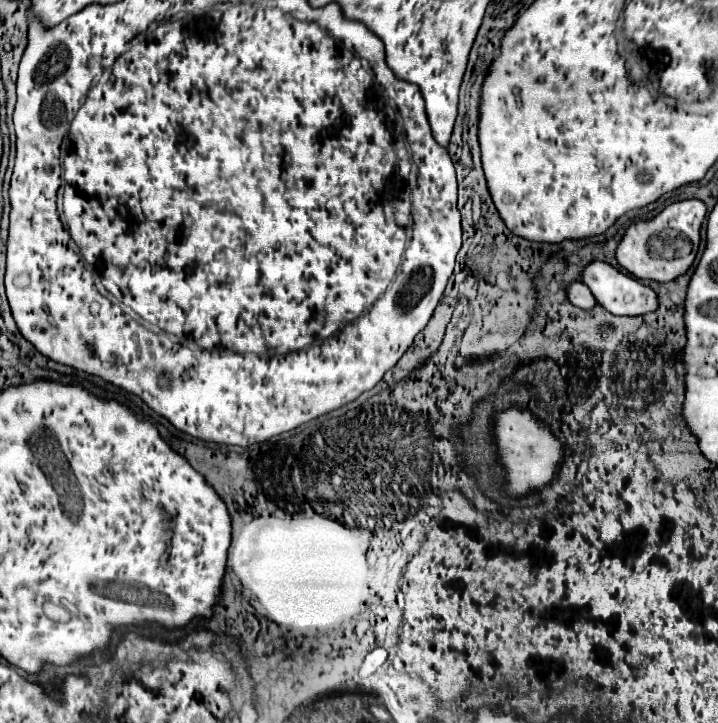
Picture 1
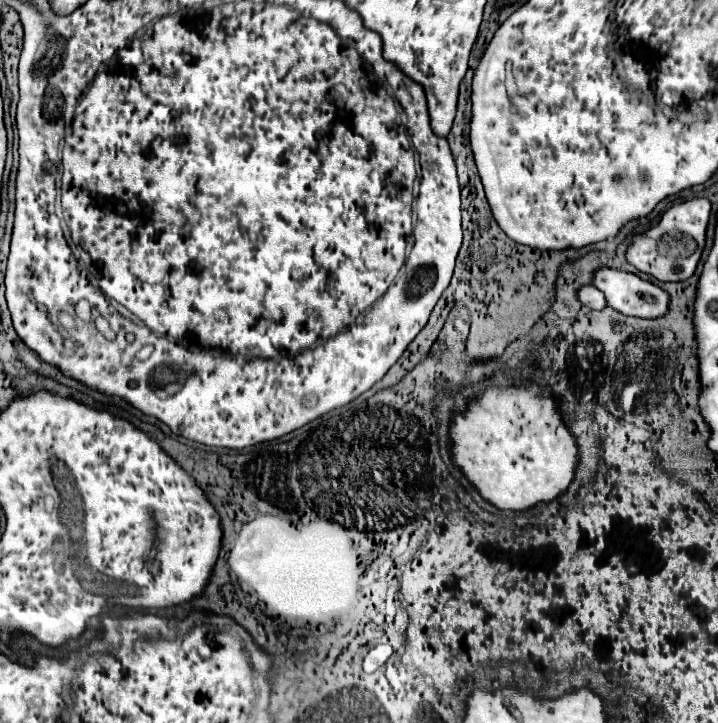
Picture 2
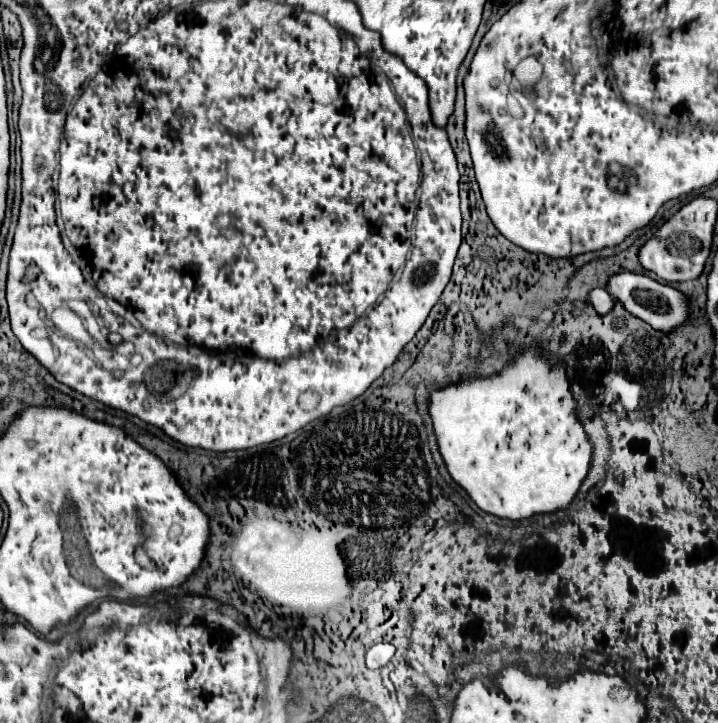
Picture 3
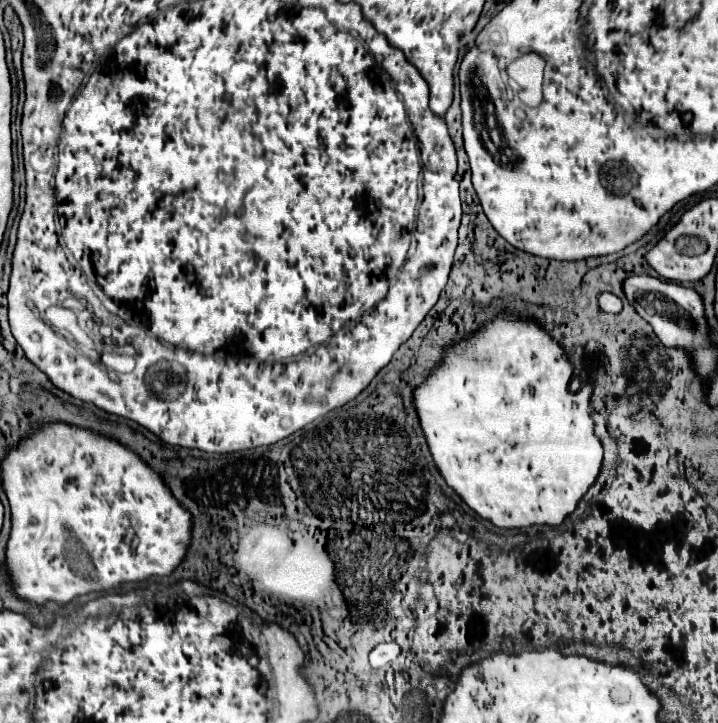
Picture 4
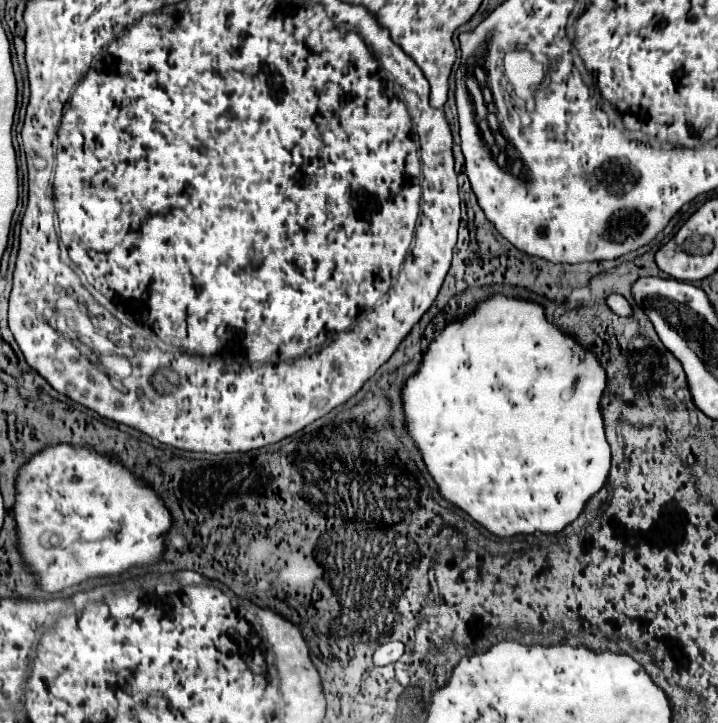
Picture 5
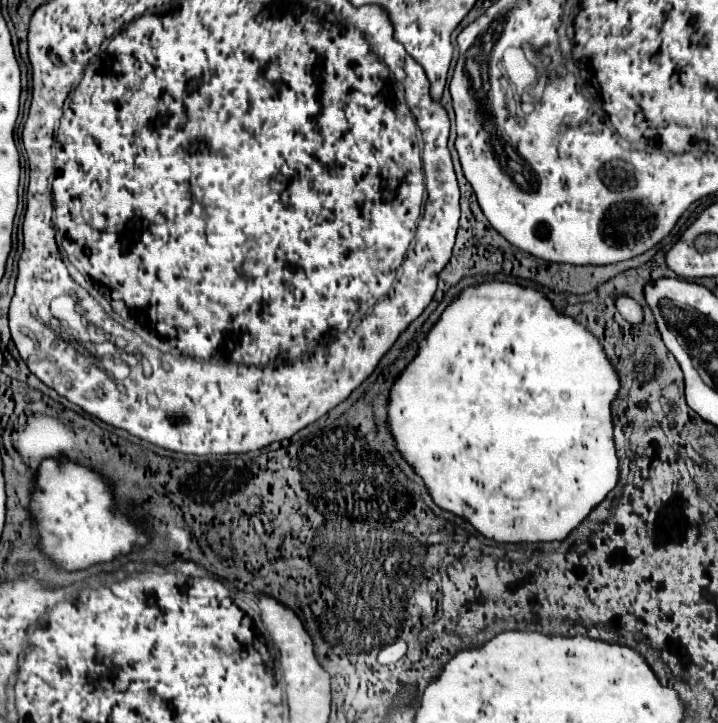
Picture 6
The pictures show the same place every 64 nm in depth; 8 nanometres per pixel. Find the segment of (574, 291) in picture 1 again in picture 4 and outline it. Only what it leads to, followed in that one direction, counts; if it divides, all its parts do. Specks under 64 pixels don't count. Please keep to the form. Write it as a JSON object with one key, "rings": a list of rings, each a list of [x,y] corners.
{"rings":[[[602,292],[598,294],[598,306],[602,312],[620,312],[622,310],[622,302],[618,296],[610,294],[610,292]]]}

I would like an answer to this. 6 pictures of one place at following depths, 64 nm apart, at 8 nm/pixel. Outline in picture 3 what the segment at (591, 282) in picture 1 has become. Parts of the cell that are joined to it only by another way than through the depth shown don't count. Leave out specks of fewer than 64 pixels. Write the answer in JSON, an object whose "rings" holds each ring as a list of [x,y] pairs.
{"rings":[[[622,272],[622,274],[610,276],[606,282],[606,290],[616,300],[616,304],[622,304],[624,310],[628,310],[632,316],[636,316],[636,318],[648,322],[650,326],[654,326],[656,330],[664,330],[664,332],[668,332],[670,328],[676,328],[676,324],[682,324],[690,310],[688,298],[684,294],[680,294],[672,286],[660,284],[648,276],[638,276],[634,272]]]}

